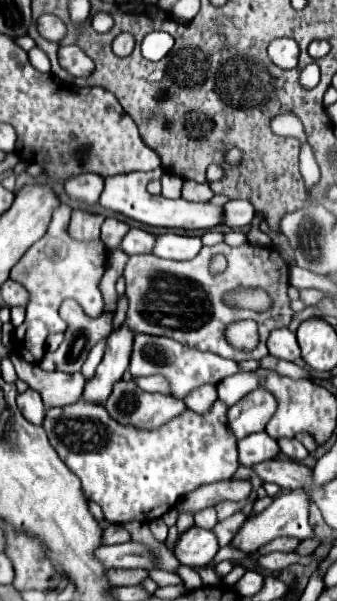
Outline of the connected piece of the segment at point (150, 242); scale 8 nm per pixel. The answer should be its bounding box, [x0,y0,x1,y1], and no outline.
[120,229,156,255]

